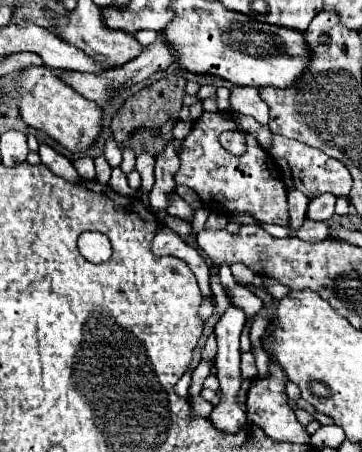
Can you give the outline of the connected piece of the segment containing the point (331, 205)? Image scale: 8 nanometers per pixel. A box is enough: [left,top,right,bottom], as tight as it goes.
[307,195,335,221]

